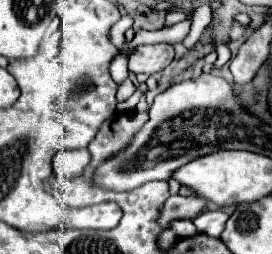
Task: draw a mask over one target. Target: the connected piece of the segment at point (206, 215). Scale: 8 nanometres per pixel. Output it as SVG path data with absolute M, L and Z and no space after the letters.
M205 210L205 212L201 212L201 214L193 220L193 224L197 226L197 232L219 238L221 232L223 232L223 228L225 228L227 218L229 218L229 216L227 216L223 210Z

